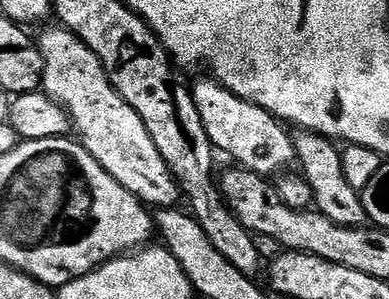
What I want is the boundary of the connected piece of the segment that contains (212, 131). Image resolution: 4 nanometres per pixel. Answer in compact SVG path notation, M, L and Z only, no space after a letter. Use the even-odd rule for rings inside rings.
M206 79L192 86L190 94L207 128L208 138L220 153L225 152L237 161L234 163L264 178L296 163L292 135L273 114L235 96L216 79Z

